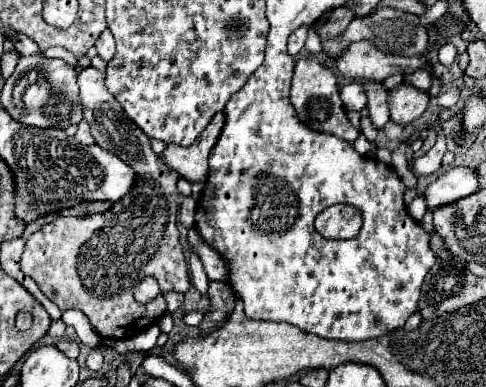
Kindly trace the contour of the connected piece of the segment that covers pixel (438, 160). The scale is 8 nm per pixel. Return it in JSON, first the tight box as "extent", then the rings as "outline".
{"extent":[412,132,446,175],"outline":[[[438,132],[438,140],[434,144],[434,148],[424,154],[422,158],[416,158],[414,164],[412,164],[412,172],[415,175],[429,175],[435,173],[442,166],[442,156],[446,152],[446,136],[444,132]]]}

